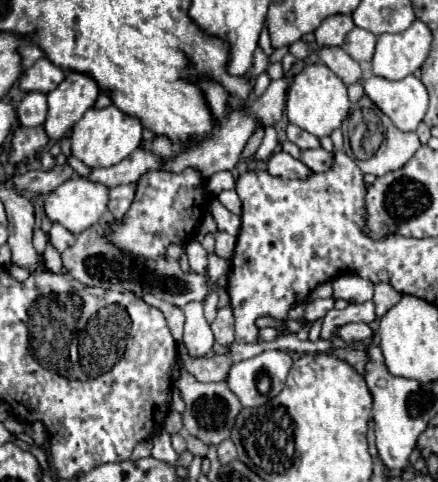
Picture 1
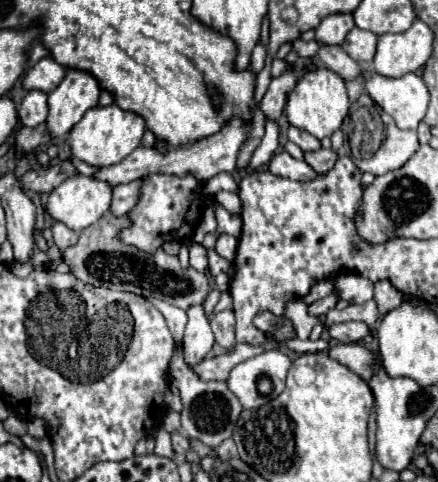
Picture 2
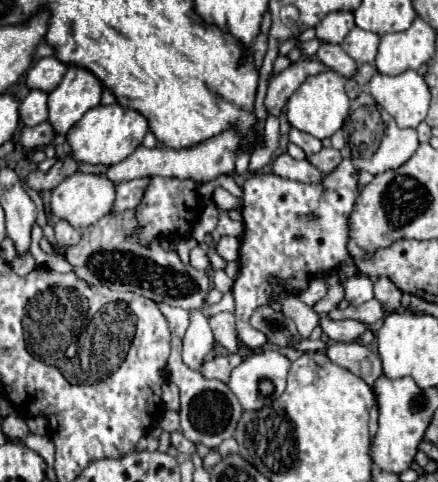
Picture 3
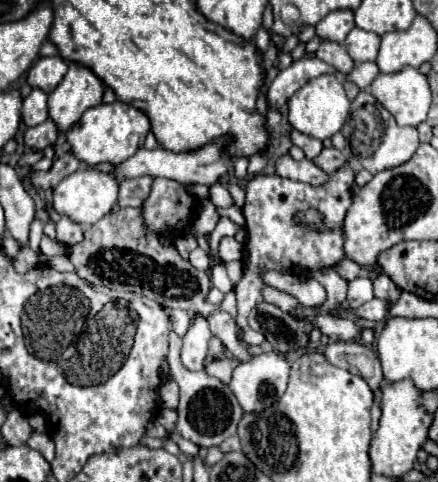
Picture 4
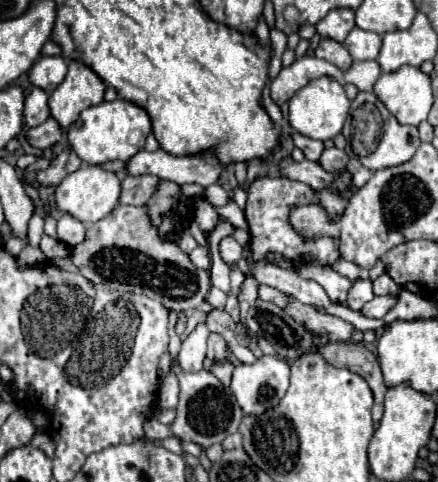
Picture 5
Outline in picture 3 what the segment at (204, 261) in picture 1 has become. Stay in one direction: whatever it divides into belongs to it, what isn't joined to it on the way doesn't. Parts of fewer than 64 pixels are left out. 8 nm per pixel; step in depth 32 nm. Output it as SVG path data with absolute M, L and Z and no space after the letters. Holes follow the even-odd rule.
M196 246L192 252L190 252L190 266L194 266L196 270L202 270L206 272L210 268L210 260L206 256L206 250L202 246Z

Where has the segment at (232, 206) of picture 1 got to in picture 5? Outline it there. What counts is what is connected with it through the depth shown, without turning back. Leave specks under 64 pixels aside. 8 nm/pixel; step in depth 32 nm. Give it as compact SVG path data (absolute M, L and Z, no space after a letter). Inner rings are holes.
M220 184L208 186L208 188L206 188L206 198L208 198L208 202L214 204L214 206L226 206L226 204L230 202L228 192L226 192Z

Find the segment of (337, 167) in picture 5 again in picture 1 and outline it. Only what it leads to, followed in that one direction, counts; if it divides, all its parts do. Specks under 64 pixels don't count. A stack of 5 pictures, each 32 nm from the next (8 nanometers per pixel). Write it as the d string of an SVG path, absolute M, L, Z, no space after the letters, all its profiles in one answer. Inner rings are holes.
M324 148L300 150L300 162L306 164L312 172L326 172L332 166L332 154Z

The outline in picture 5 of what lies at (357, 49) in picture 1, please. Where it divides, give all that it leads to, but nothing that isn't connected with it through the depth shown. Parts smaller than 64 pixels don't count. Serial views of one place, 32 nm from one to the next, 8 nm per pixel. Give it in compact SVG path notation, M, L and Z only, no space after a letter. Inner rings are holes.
M354 28L344 40L344 46L354 58L354 62L376 60L382 46L382 38L376 32L364 32L362 28Z

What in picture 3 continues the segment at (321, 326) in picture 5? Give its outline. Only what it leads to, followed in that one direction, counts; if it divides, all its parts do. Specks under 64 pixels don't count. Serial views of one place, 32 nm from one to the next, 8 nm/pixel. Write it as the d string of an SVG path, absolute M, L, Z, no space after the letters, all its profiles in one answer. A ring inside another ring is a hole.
M320 316L320 326L324 334L328 334L328 338L334 342L354 342L368 330L364 322L358 322L358 320L334 322L334 320L328 320L328 316Z

